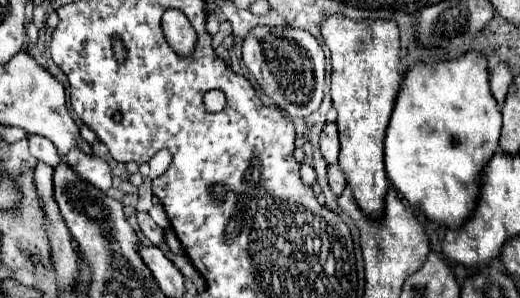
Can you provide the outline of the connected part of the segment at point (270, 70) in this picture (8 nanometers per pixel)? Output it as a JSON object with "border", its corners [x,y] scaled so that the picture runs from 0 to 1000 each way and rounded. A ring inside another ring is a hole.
{"border":[[[492,91],[469,124],[465,205],[492,265],[496,292],[519,339],[546,372],[558,399],[592,399],[612,372],[619,346],[623,299],[623,218],[627,191],[592,104],[577,97],[531,97],[531,91]]]}

